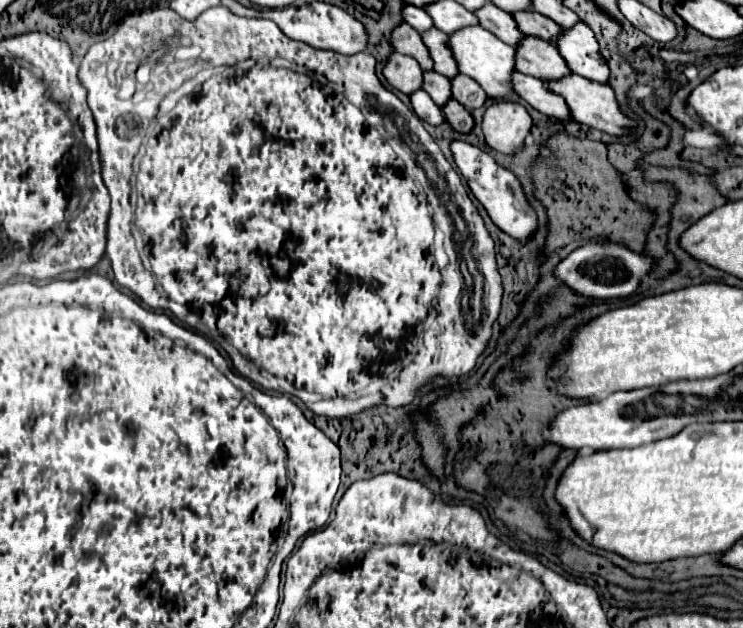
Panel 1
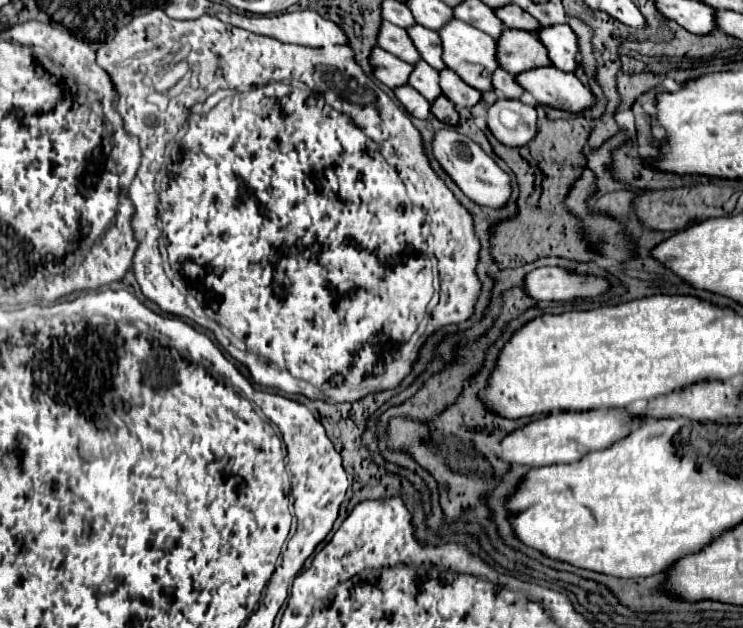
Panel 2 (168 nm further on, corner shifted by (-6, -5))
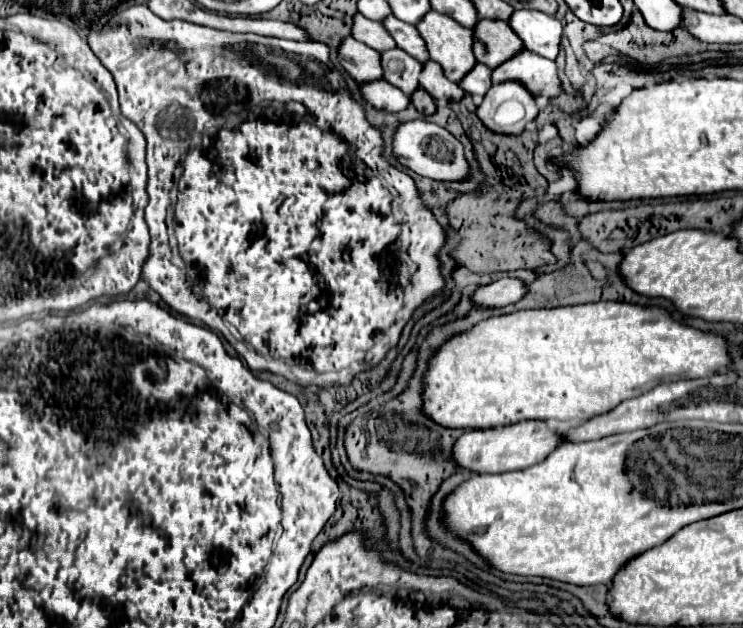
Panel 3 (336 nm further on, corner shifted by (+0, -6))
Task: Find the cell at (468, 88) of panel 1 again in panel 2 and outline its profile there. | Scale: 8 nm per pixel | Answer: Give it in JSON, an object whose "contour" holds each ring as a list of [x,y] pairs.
{"contour":[[[451,69],[439,71],[439,87],[441,87],[441,93],[457,107],[469,109],[469,107],[477,105],[481,99],[481,93],[477,89],[471,89],[467,83],[463,83],[457,77],[457,73]]]}

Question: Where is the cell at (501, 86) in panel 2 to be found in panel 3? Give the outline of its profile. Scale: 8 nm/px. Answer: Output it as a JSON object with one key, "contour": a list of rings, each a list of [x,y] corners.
{"contour":[[[477,64],[459,84],[467,94],[477,94],[477,96],[485,96],[489,86],[491,86],[491,70],[483,64]]]}

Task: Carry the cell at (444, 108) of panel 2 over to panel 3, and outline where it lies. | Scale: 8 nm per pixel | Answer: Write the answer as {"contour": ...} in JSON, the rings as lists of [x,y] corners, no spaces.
{"contour":[[[421,88],[415,90],[415,94],[411,96],[411,104],[425,116],[431,116],[437,112],[437,106],[435,106],[431,94],[425,94],[425,90],[421,90]]]}

